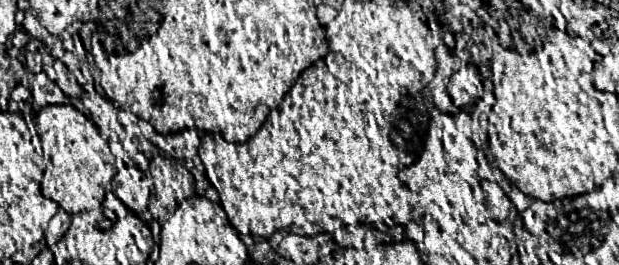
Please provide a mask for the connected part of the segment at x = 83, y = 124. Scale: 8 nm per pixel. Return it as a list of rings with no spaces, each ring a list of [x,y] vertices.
[[[73,105],[43,107],[37,113],[35,129],[43,143],[43,161],[45,161],[41,193],[53,199],[69,215],[101,207],[105,193],[111,189],[115,165],[113,165],[113,155],[109,151],[109,143],[99,133],[99,129]]]

